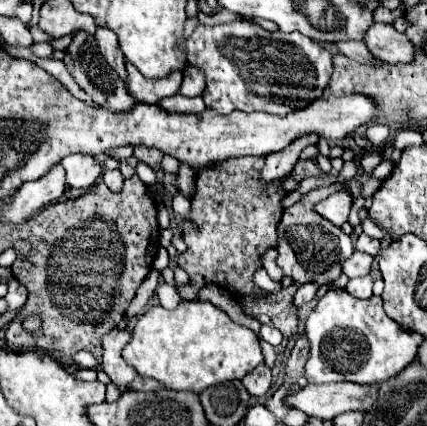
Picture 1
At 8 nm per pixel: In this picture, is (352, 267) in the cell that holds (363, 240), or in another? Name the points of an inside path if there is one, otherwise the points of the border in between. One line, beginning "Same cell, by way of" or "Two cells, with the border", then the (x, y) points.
Two cells, with the border (354, 249), (359, 250), (359, 252), (364, 252), (365, 254), (370, 254), (372, 257), (376, 259)

